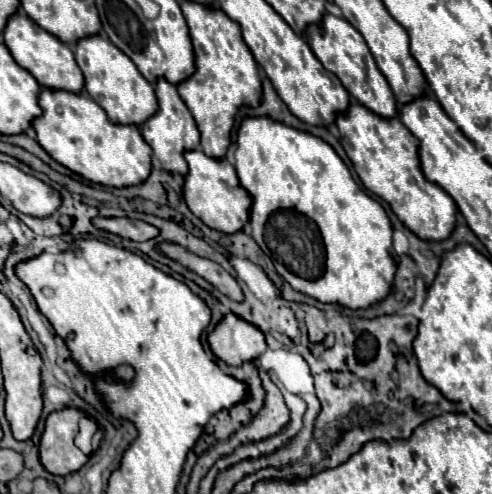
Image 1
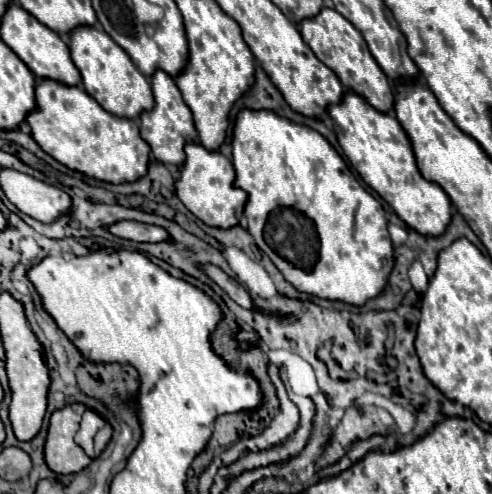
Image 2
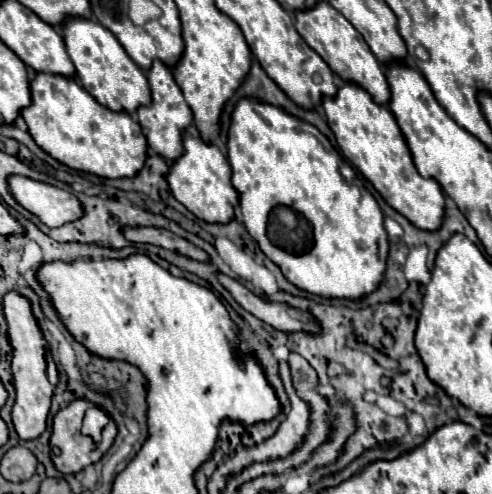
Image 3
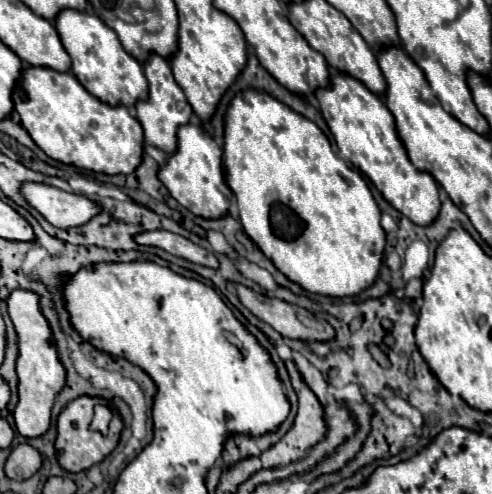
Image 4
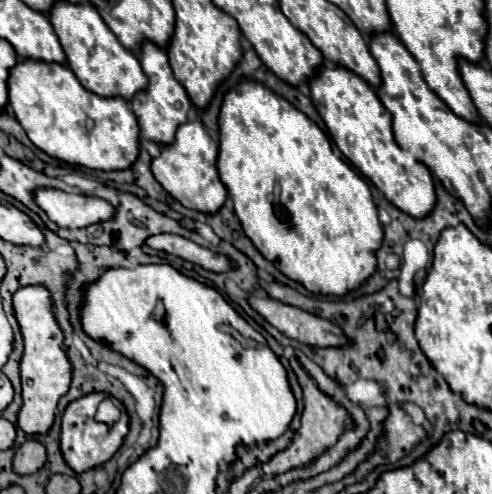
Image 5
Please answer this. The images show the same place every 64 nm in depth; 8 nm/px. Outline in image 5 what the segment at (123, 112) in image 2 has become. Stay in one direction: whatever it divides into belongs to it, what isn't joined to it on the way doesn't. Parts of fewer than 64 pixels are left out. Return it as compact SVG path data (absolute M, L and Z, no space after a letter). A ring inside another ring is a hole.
M56 2L50 10L50 22L68 56L68 68L72 68L80 84L84 84L90 92L96 92L98 96L120 96L124 100L132 100L140 88L148 86L148 78L144 76L136 56L118 42L92 4Z

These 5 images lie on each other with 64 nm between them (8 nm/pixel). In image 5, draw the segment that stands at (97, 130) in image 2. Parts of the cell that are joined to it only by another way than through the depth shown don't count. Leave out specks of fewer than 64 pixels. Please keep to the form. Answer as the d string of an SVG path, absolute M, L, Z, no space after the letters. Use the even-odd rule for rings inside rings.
M22 60L8 80L10 104L28 138L48 156L90 170L124 170L140 154L140 126L124 98L102 98L86 90L62 64Z

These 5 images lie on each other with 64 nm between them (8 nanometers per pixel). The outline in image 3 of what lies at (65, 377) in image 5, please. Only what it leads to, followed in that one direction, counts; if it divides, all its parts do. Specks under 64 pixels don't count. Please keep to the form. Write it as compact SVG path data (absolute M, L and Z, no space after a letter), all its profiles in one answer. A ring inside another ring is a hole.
M6 292L2 304L4 304L4 318L8 324L8 340L12 346L12 378L16 388L12 422L14 422L16 434L22 440L32 440L32 438L38 438L46 428L52 390L58 382L58 370L46 348L46 340L42 338L38 322L32 316L30 302L16 292Z

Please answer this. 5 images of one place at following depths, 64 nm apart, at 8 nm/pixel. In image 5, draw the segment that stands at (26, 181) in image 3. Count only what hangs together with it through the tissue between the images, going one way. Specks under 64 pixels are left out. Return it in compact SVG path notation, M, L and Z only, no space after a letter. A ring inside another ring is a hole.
M38 188L32 192L32 198L60 228L86 228L114 214L114 208L102 198L68 194L56 188Z

